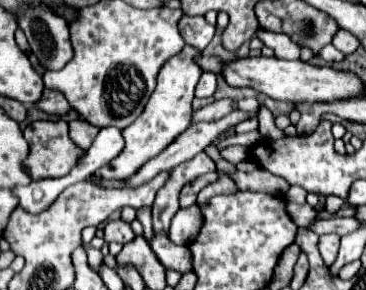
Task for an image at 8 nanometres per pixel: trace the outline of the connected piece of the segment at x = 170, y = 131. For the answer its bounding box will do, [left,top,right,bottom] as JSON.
[97,45,203,179]

